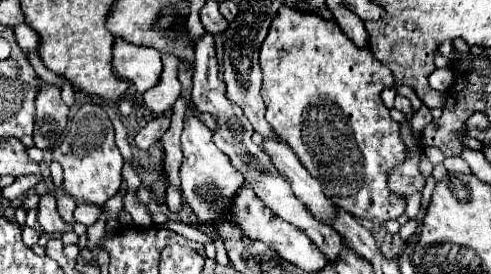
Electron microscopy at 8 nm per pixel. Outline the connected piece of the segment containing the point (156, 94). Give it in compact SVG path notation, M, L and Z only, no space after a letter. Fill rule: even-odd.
M163 58L163 74L161 74L157 86L147 90L147 106L155 114L161 114L175 104L179 92L181 92L181 84L177 80L175 62L171 62L171 58Z

